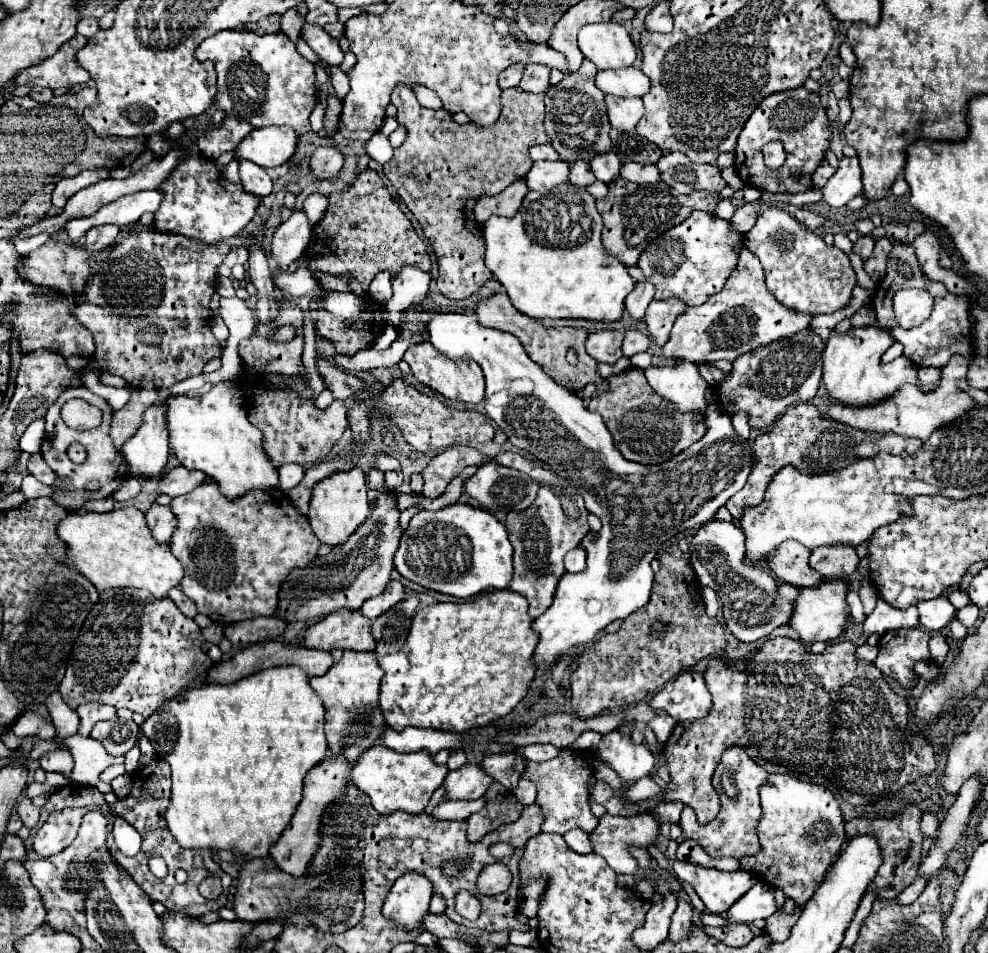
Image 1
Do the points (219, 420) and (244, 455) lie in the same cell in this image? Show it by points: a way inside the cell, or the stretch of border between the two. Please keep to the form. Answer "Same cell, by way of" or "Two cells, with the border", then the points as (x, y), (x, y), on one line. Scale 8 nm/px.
Same cell, by way of (226, 440)

